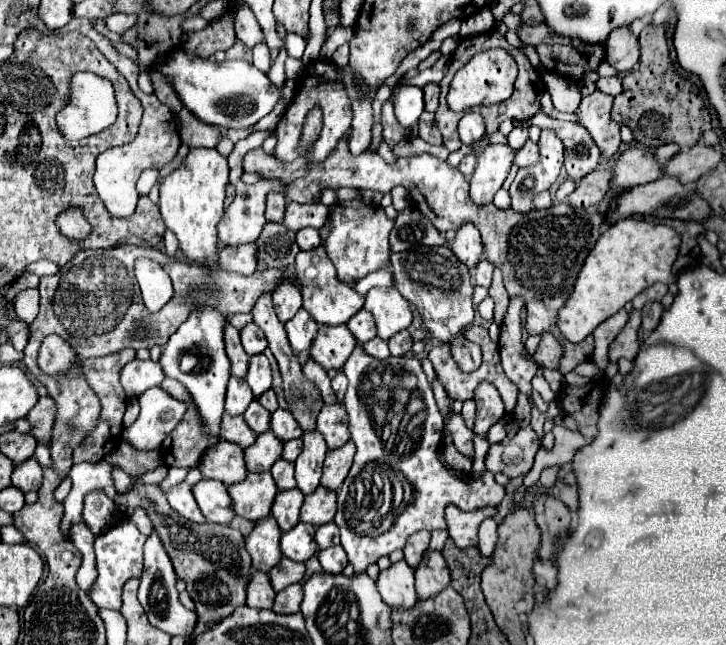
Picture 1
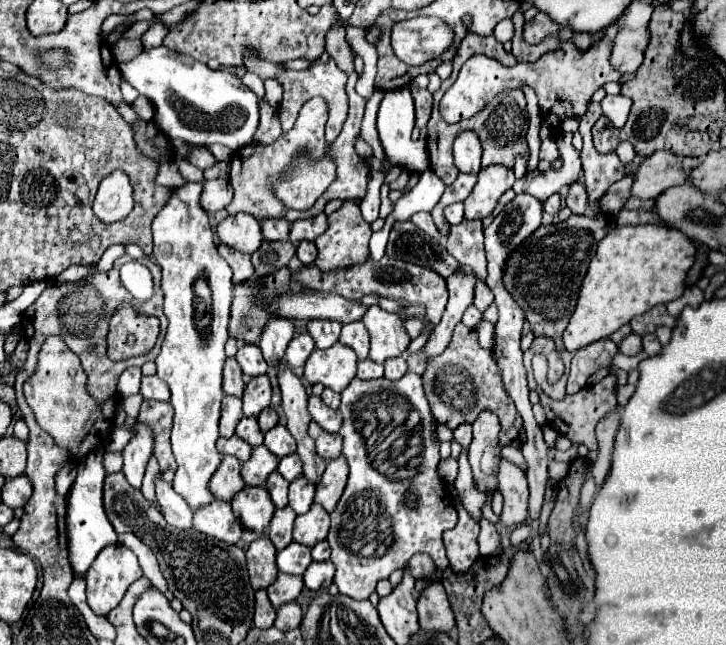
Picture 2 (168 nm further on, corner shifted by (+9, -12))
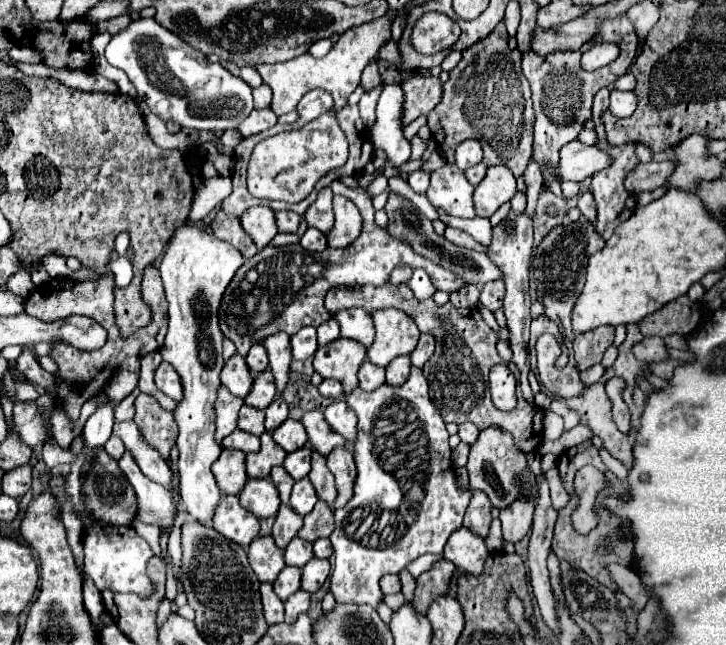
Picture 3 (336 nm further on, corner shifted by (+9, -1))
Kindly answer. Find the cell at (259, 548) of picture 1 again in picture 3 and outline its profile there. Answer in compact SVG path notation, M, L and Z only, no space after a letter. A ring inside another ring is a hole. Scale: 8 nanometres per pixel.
M259 536L249 544L247 550L249 564L253 572L257 574L259 582L275 582L277 574L285 568L283 550L275 546L275 540L271 536Z

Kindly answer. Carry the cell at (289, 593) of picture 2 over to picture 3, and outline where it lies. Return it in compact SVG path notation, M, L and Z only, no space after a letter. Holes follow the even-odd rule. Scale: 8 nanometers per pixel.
M285 566L277 580L273 582L275 594L285 602L293 592L297 592L301 588L301 568L293 568L293 566Z

